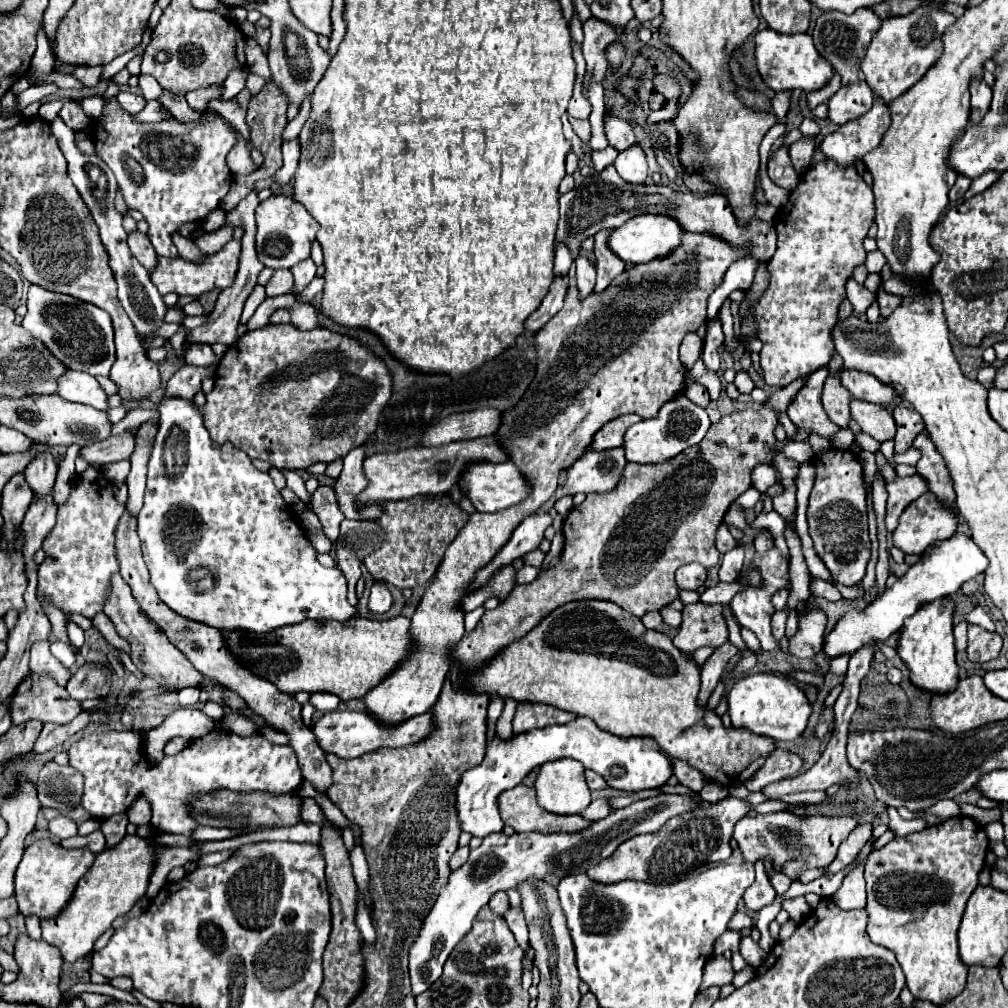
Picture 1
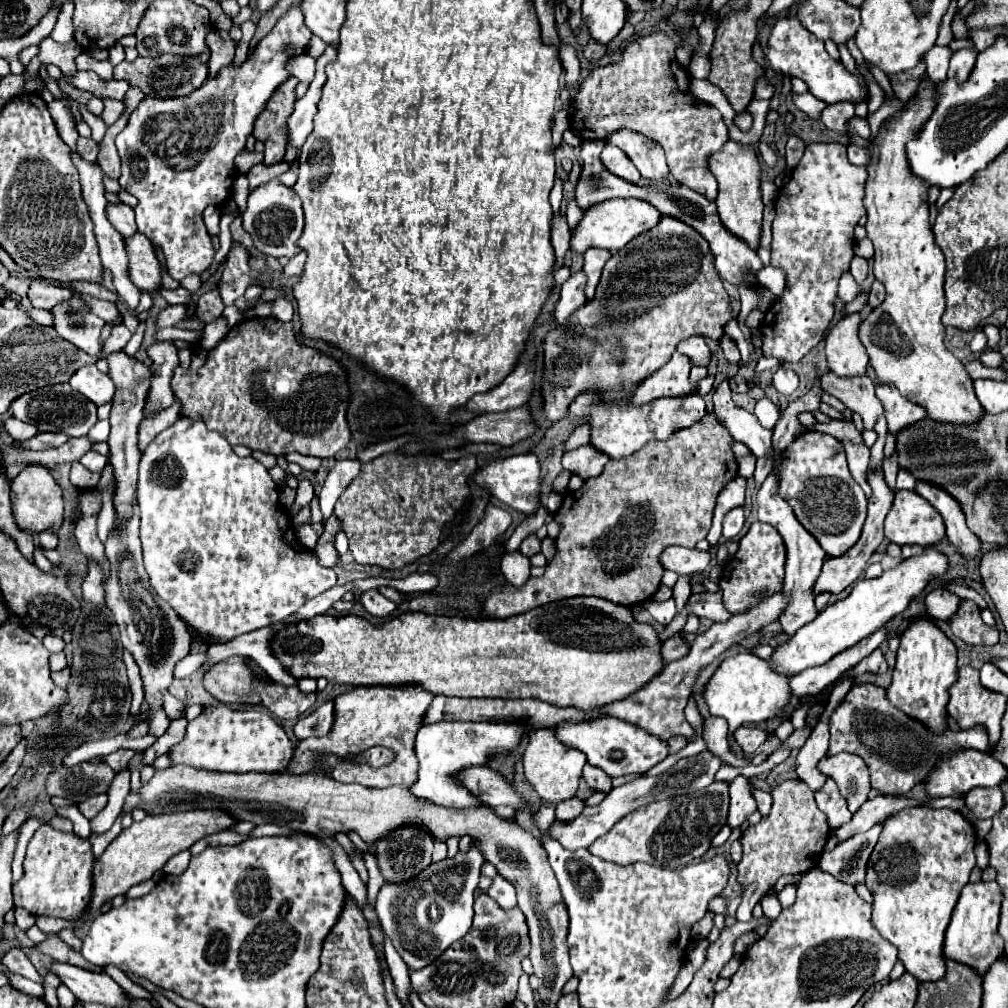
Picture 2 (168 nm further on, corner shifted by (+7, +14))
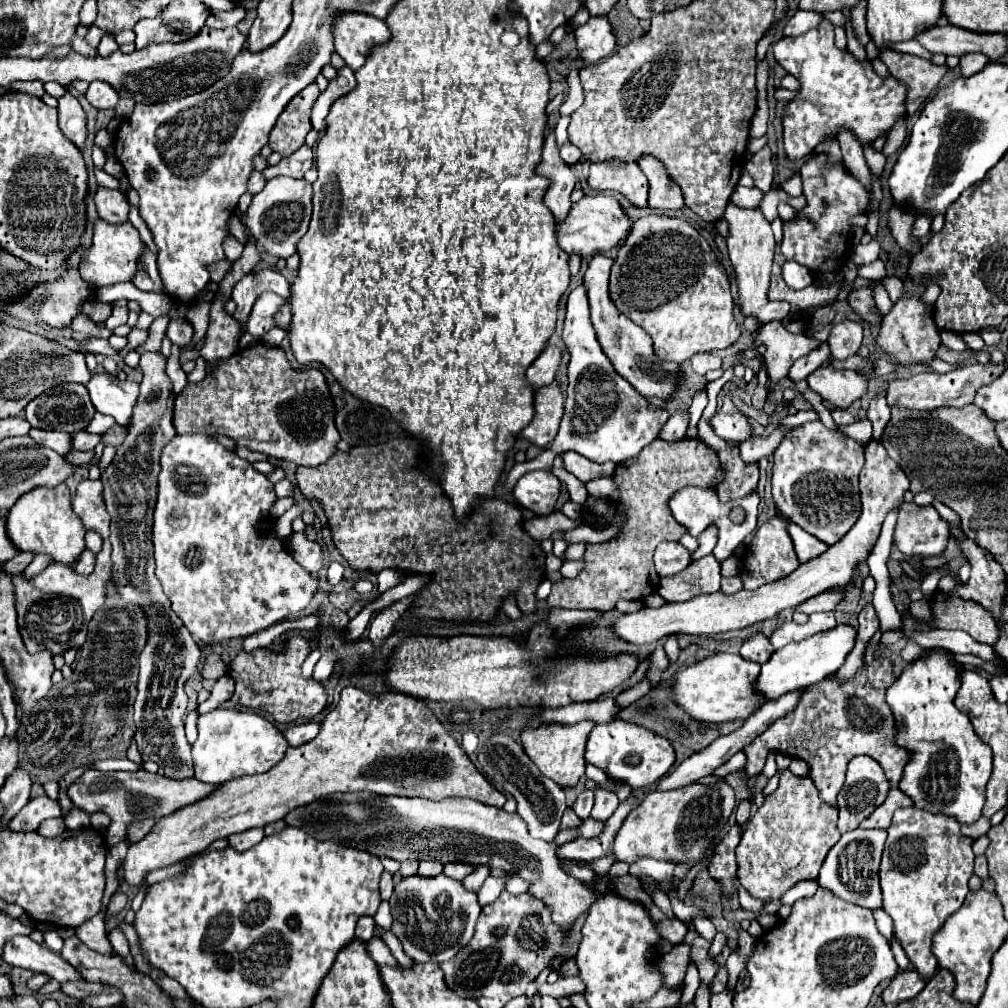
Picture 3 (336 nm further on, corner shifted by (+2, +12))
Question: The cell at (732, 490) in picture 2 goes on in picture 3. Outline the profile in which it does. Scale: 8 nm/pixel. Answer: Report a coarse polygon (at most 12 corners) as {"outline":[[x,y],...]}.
{"outline":[[710,554],[676,576],[660,578],[666,602],[720,590],[720,564]]}

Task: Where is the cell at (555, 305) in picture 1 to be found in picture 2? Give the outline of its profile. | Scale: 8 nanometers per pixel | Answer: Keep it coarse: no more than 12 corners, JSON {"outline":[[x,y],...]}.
{"outline":[[565,218],[553,220],[553,272],[565,264],[571,240]]}

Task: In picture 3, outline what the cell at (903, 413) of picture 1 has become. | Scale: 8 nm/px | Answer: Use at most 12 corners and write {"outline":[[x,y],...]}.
{"outline":[[972,364],[948,374],[894,380],[888,404],[930,410],[972,404],[1002,368]]}

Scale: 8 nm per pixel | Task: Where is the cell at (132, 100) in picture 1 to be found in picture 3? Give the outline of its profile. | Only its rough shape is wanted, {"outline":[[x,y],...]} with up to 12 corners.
{"outline":[[92,82],[84,96],[94,108],[114,108],[118,94]]}

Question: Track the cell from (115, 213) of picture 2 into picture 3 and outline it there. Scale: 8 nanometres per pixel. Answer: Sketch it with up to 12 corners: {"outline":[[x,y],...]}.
{"outline":[[98,186],[94,204],[102,220],[128,220],[122,192]]}

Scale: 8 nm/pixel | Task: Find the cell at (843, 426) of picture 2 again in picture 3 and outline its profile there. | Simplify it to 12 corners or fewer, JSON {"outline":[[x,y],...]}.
{"outline":[[788,430],[770,436],[752,436],[740,442],[742,460],[756,462],[770,456]]}

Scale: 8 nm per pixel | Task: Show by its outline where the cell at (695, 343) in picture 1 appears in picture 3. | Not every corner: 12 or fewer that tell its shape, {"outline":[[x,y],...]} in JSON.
{"outline":[[712,352],[694,356],[692,368],[698,374],[718,370],[722,360]]}

